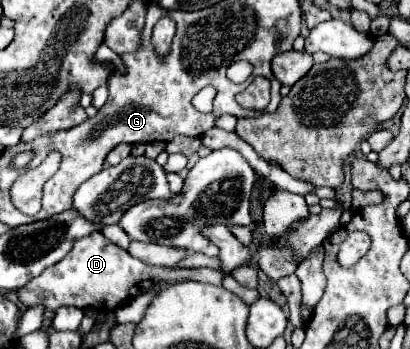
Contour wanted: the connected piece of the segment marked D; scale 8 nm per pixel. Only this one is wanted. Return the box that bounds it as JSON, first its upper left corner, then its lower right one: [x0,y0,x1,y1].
[20,232,224,330]

